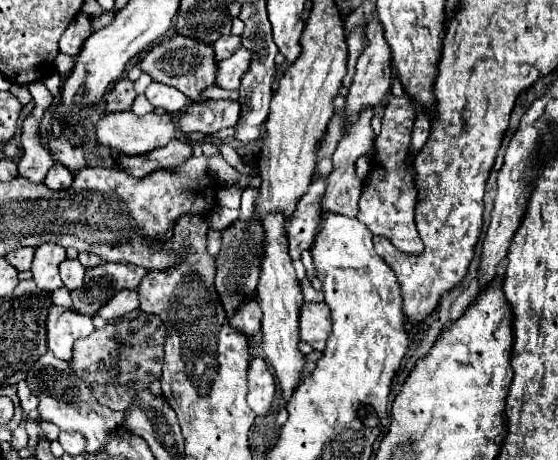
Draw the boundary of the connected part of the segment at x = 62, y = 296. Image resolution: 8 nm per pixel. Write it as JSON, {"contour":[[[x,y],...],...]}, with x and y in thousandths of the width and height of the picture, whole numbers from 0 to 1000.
{"contour":[[[108,624],[108,628],[93,633],[90,641],[93,641],[93,654],[97,654],[97,663],[118,667],[118,672],[125,672],[125,667],[129,667],[129,650],[125,650],[125,637],[122,637],[122,628],[118,628],[118,624]]]}

